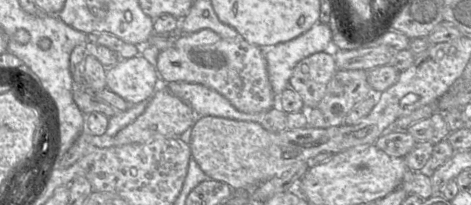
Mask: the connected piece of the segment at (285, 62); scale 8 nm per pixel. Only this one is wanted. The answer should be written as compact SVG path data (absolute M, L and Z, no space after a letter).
M319 21L295 39L260 48L267 61L269 81L275 95L280 95L289 87L295 66L304 58L319 52L329 52L335 56L339 51L332 42L329 25Z

